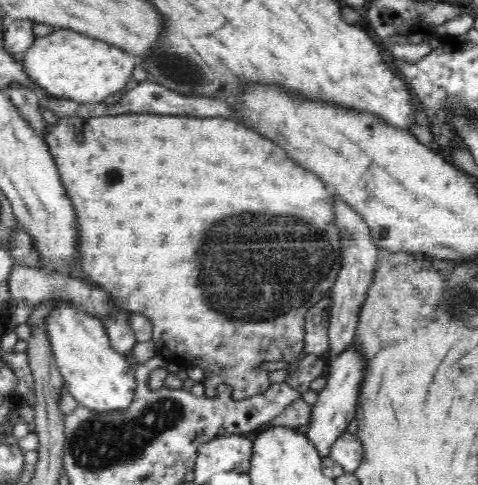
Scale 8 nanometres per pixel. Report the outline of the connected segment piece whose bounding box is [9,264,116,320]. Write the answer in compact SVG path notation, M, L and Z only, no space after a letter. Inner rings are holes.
M15 264L13 267L13 273L9 279L9 293L10 293L10 306L14 307L16 305L12 305L13 301L22 301L26 300L28 305L31 308L36 308L38 304L42 303L43 300L48 300L50 297L65 297L66 301L73 301L75 305L78 305L78 308L86 309L86 312L90 312L91 315L98 316L99 319L104 320L104 316L108 316L108 314L112 314L114 312L114 306L116 305L111 298L111 295L108 294L104 289L100 286L92 286L90 283L84 282L84 280L78 280L78 278L71 278L70 275L62 274L59 272L52 271L51 273L48 271L40 271L35 270L31 267L21 267Z

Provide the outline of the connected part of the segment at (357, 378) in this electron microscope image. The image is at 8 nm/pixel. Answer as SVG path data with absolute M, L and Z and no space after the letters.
M350 344L342 354L338 354L334 360L330 359L326 368L326 386L318 393L316 404L312 410L312 420L309 420L306 436L315 444L321 457L329 456L334 442L348 428L348 422L352 422L357 414L359 389L363 383L363 359L355 345Z

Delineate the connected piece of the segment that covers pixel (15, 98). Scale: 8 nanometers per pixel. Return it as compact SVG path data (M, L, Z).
M16 83L9 88L8 93L12 103L20 111L20 115L32 125L32 129L37 136L44 140L47 123L42 119L42 115L39 112L40 106L38 106L36 93L32 89L28 89L24 85L16 85Z

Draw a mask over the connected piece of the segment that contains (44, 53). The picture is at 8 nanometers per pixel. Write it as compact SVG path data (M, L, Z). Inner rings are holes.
M69 28L54 29L48 36L35 37L34 42L21 54L22 68L27 78L35 86L50 95L70 99L79 103L101 103L107 96L120 90L127 90L133 82L130 78L132 70L142 63L142 59L134 53L126 52L121 46L110 44L109 41L98 40L86 33L72 31Z

